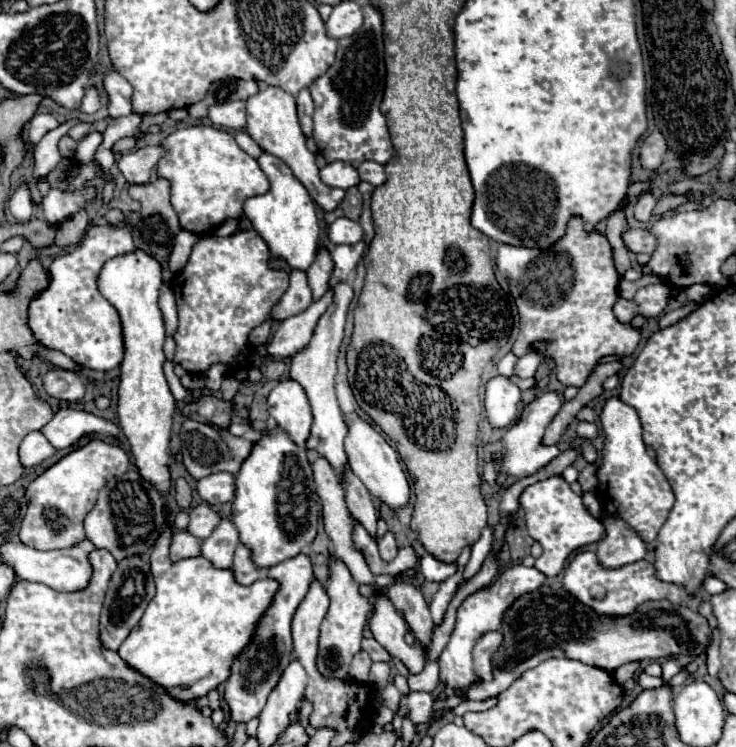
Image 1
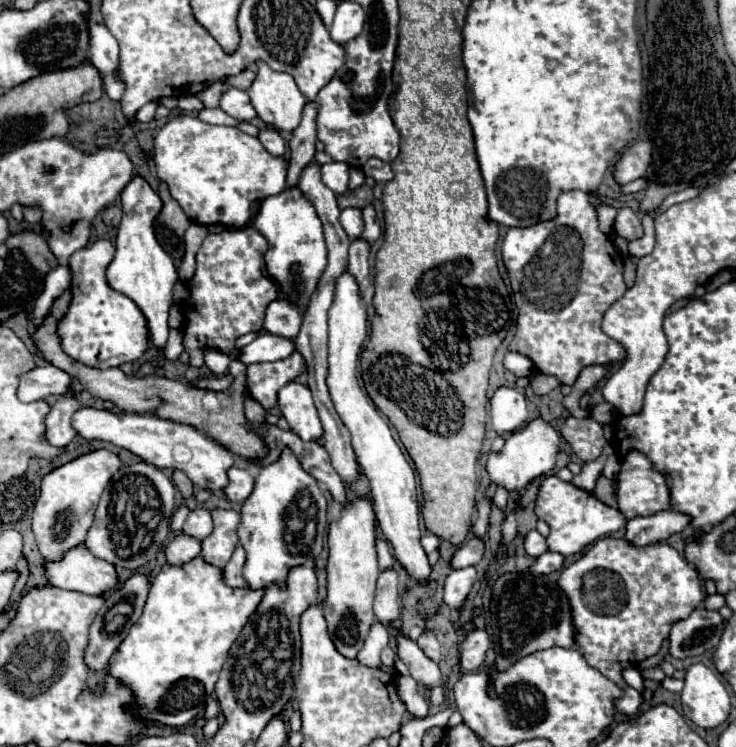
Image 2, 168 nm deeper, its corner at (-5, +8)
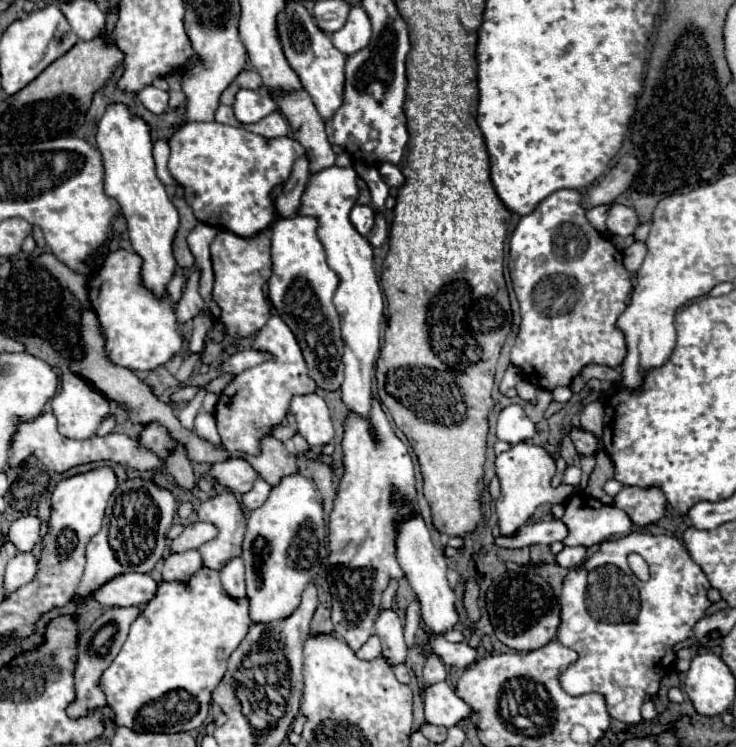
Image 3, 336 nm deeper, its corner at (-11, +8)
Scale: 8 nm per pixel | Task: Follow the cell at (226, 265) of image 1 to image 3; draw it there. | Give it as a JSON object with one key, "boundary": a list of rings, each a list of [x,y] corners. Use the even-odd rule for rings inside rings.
{"boundary":[[[219,231],[211,243],[211,261],[213,261],[213,301],[221,309],[217,317],[225,327],[225,333],[231,337],[253,337],[271,317],[271,305],[263,293],[263,285],[271,275],[271,237],[269,231],[261,231],[251,237],[239,237],[231,231]]]}

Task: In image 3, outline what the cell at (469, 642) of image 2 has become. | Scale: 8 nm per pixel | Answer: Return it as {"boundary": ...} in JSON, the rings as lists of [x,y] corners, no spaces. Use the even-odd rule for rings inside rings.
{"boundary":[[[433,635],[431,637],[431,651],[437,653],[441,657],[441,661],[445,665],[451,665],[451,667],[469,667],[477,661],[477,649],[473,649],[471,645],[467,645],[465,641],[459,641],[459,643],[449,643],[445,641],[441,635]]]}

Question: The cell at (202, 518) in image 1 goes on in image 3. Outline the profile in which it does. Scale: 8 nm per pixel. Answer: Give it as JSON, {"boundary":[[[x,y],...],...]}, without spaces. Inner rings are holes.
{"boundary":[[[195,521],[195,523],[189,523],[177,539],[173,539],[171,549],[173,549],[173,551],[197,549],[199,545],[203,545],[203,543],[215,539],[215,537],[217,537],[215,525],[205,523],[205,521]]]}

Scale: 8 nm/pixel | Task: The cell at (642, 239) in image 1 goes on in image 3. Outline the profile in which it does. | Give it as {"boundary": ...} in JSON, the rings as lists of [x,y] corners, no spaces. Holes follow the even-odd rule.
{"boundary":[[[613,205],[609,209],[609,219],[607,219],[607,227],[613,235],[621,235],[621,237],[627,237],[627,235],[633,235],[635,229],[639,225],[639,219],[637,219],[637,213],[635,209],[631,207],[625,207],[625,205]]]}

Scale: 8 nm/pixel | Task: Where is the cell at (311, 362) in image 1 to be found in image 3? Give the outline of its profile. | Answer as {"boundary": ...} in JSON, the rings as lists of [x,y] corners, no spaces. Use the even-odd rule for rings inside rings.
{"boundary":[[[377,213],[377,215],[375,215],[375,225],[373,225],[371,233],[367,235],[367,241],[369,241],[375,249],[379,249],[379,247],[383,245],[385,237],[387,237],[387,223],[385,223],[385,217]]]}

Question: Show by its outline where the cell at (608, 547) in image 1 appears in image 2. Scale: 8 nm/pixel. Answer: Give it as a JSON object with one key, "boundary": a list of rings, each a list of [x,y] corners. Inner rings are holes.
{"boundary":[[[665,509],[649,517],[635,517],[633,521],[627,521],[625,539],[631,541],[633,545],[643,547],[643,545],[669,539],[673,533],[683,531],[689,523],[691,523],[691,517],[687,513]]]}

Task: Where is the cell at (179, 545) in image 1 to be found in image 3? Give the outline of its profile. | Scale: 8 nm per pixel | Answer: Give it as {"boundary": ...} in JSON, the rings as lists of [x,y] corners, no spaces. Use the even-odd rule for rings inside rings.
{"boundary":[[[199,549],[171,553],[163,565],[163,579],[165,581],[187,581],[201,565],[203,565],[203,557]]]}

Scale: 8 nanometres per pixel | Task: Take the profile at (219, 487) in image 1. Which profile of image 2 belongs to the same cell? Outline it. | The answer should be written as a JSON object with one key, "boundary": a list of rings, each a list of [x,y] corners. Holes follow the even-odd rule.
{"boundary":[[[239,467],[229,469],[229,485],[225,487],[225,495],[229,497],[229,501],[243,503],[251,495],[253,487],[255,487],[255,481],[251,471],[245,471]]]}

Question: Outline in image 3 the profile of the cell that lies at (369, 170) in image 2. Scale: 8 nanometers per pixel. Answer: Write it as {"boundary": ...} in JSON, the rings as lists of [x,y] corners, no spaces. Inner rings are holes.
{"boundary":[[[381,163],[381,165],[379,165],[379,175],[383,177],[383,181],[385,181],[389,187],[399,187],[399,185],[403,185],[403,181],[405,181],[403,173],[401,173],[399,167],[393,165],[393,163]]]}

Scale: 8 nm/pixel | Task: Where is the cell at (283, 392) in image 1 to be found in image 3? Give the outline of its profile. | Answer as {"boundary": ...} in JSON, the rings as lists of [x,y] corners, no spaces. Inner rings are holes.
{"boundary":[[[295,395],[291,399],[291,415],[297,421],[297,431],[311,447],[323,447],[333,439],[333,423],[327,403],[317,395]]]}

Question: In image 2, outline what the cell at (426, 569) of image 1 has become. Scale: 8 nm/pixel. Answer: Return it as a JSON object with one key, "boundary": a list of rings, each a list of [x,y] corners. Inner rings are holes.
{"boundary":[[[473,537],[469,539],[467,543],[463,543],[457,553],[453,555],[451,559],[451,565],[455,569],[463,569],[463,567],[471,567],[471,565],[477,565],[481,559],[483,559],[483,553],[485,553],[485,543],[483,539],[479,537]]]}

